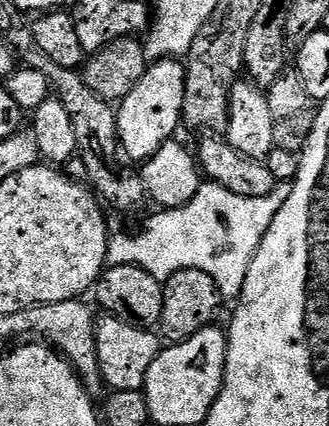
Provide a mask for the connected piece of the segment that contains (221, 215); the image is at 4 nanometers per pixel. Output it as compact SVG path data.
M212 181L200 182L193 201L189 201L184 207L169 207L160 210L160 215L155 215L147 223L144 231L139 231L135 236L119 235L107 244L107 261L112 267L117 265L133 265L148 271L153 277L166 281L173 277L181 269L201 269L201 273L209 273L217 285L217 289L223 294L224 300L238 300L243 292L243 286L249 273L249 265L269 229L273 225L273 217L281 209L281 205L293 193L294 182L278 182L275 191L265 197L238 196L229 188L222 187Z

